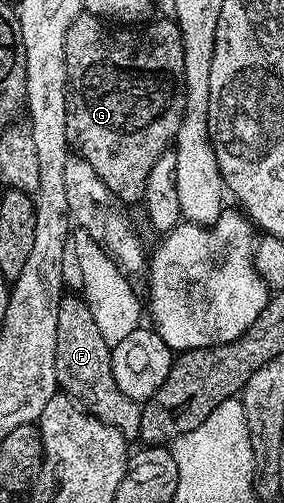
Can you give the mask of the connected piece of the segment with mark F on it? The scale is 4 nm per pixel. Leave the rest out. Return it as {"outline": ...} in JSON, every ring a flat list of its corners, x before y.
{"outline":[[67,294,56,313,56,381,59,388,88,414,104,421,104,425,112,425,121,435,137,436,142,411,139,400,120,393,120,385,116,385,116,377,112,377,112,349,104,337,100,337,100,329,85,298,75,295]]}

